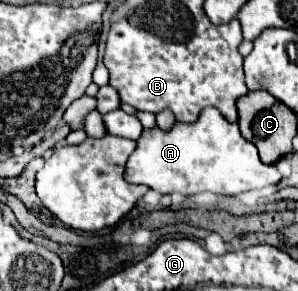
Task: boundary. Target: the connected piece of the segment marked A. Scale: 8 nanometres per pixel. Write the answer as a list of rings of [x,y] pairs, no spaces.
[[[207,107],[197,123],[177,123],[171,133],[159,127],[143,131],[137,141],[137,149],[127,161],[125,179],[129,183],[143,183],[159,193],[183,193],[193,195],[201,191],[237,195],[251,189],[277,183],[281,173],[275,165],[261,163],[255,145],[245,141],[237,123],[229,123],[217,109]]]

